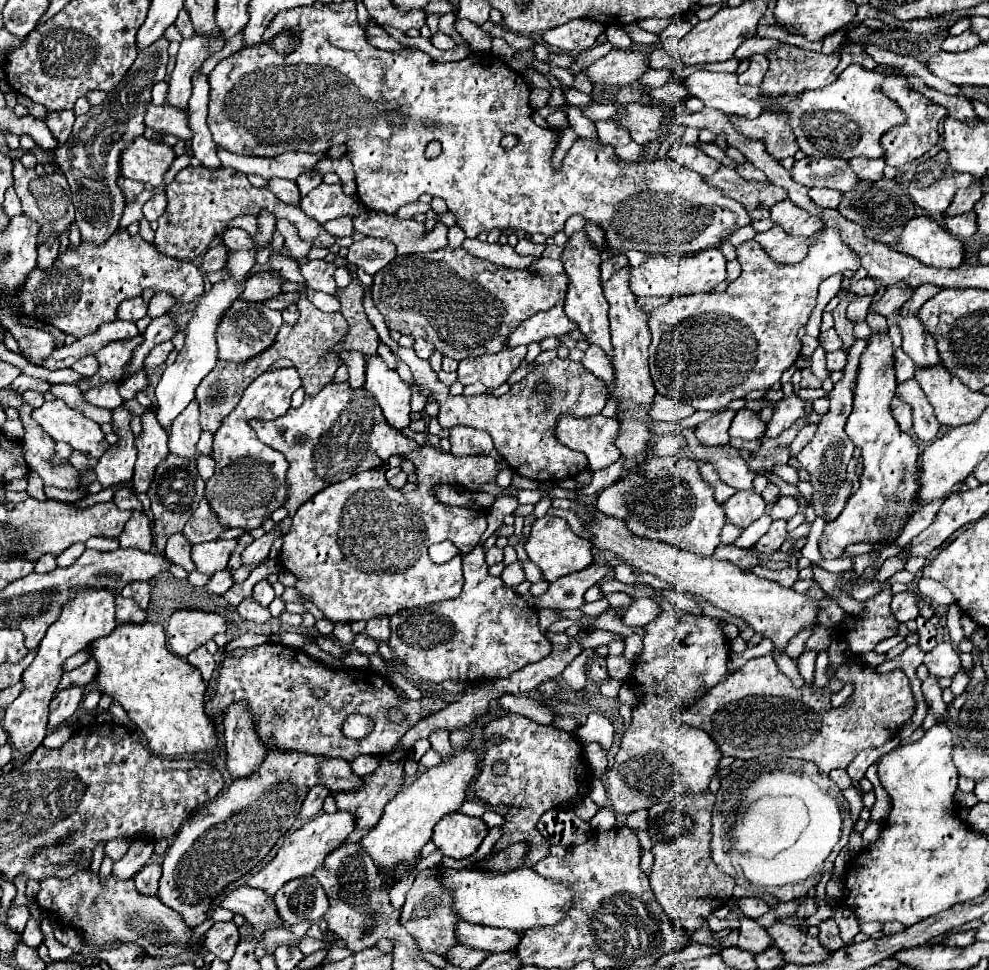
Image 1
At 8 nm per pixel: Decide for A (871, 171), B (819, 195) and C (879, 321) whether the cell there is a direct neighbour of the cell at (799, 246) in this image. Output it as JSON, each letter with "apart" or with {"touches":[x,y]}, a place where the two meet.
{"A":"apart","B":"apart","C":"apart"}

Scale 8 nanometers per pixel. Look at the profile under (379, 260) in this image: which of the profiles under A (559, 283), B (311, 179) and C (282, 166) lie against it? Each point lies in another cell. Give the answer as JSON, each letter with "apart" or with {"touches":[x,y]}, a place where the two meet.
{"A":{"touches":[384,266]},"B":"apart","C":"apart"}

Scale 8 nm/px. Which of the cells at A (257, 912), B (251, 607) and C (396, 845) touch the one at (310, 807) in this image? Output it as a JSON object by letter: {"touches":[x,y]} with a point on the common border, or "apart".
{"A":"apart","B":"apart","C":"apart"}

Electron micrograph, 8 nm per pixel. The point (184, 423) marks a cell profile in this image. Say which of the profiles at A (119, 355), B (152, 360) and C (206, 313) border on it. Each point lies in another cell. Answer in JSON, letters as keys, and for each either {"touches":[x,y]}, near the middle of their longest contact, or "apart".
{"A":"apart","B":"apart","C":{"touches":[180,412]}}

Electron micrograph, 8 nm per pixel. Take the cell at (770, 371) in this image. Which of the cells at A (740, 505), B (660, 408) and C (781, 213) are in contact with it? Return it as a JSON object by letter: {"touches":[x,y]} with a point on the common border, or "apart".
{"A":"apart","B":{"touches":[678,399]},"C":{"touches":[818,231]}}

